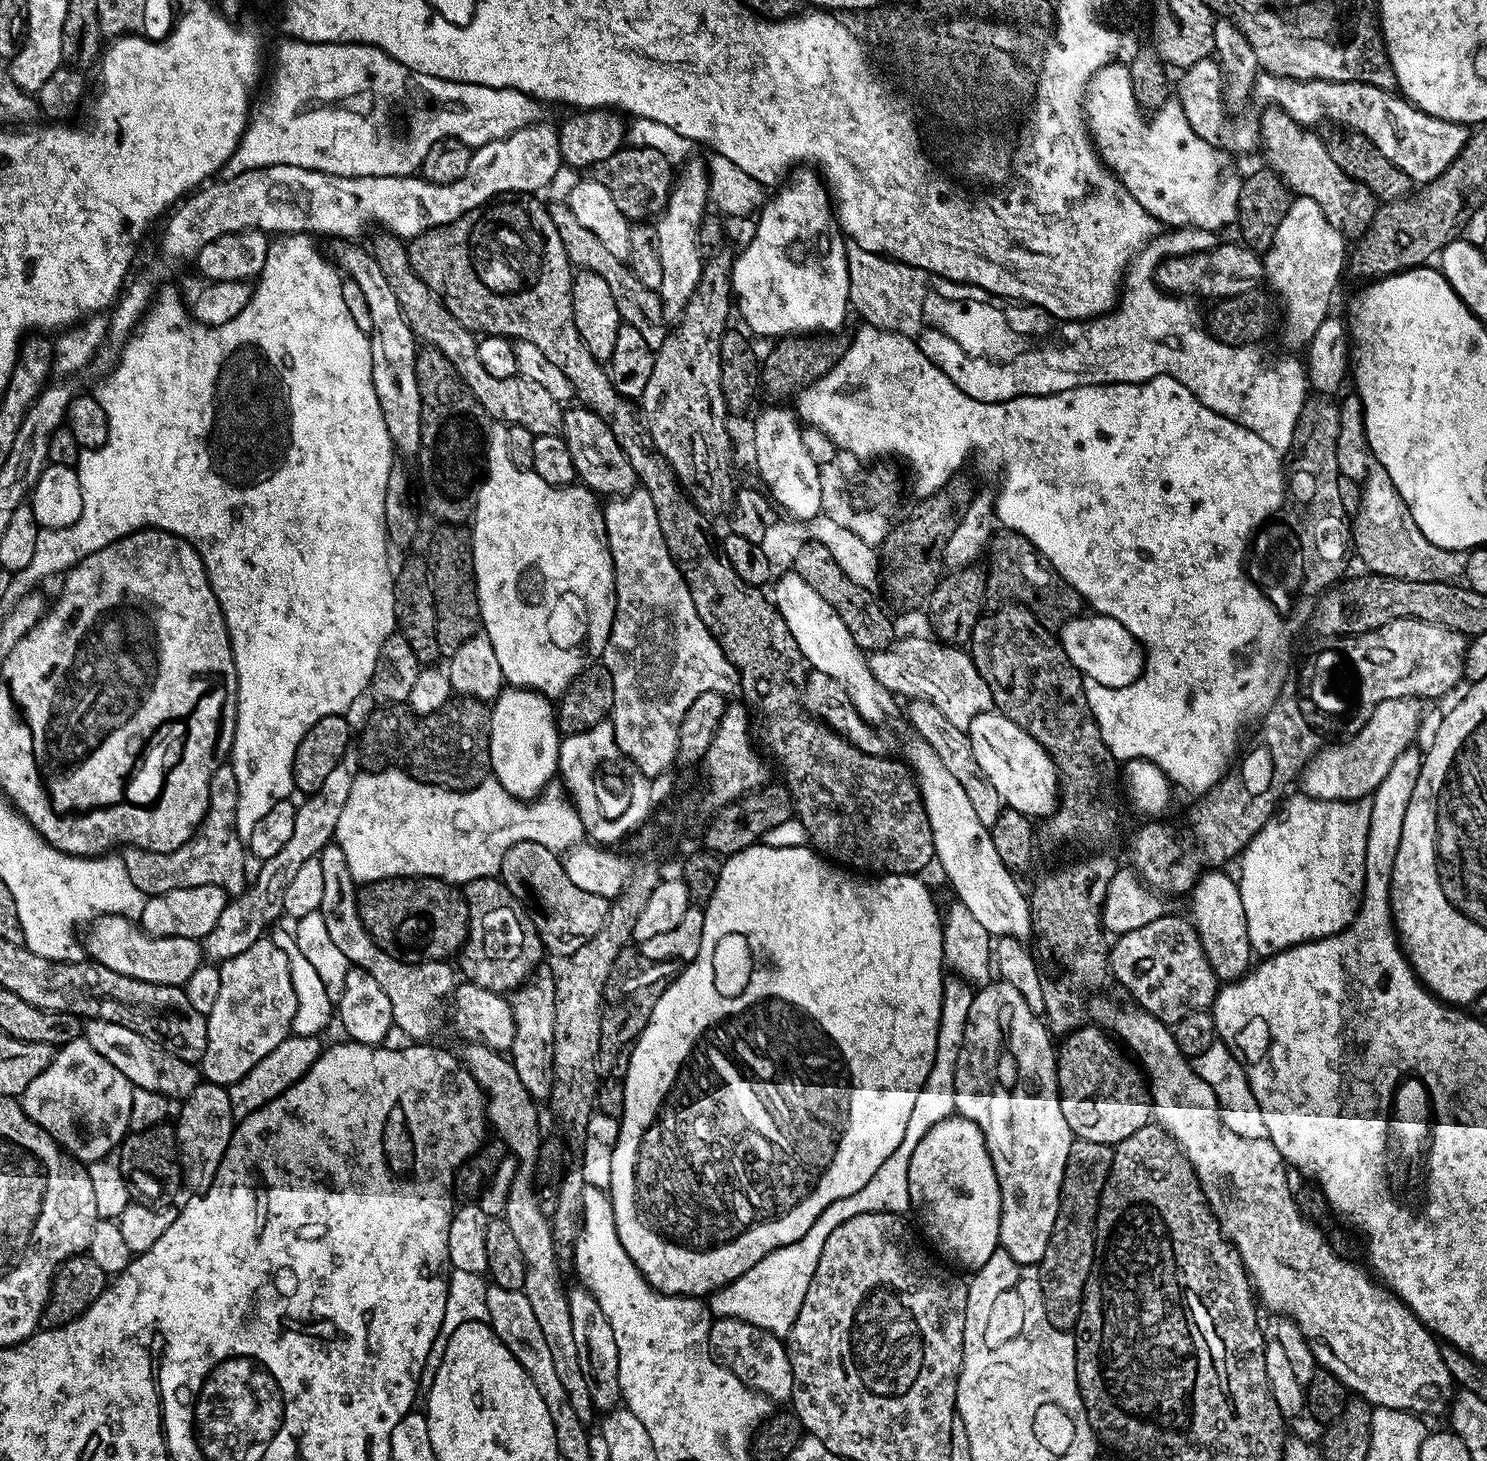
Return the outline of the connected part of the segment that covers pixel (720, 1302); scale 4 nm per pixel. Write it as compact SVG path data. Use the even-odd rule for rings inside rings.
M955 974L945 975L942 986L942 1014L938 1026L938 1050L934 1054L934 1066L930 1066L930 1074L922 1090L918 1090L918 1098L914 1102L910 1122L906 1122L906 1135L898 1145L898 1150L894 1150L894 1154L890 1154L890 1158L882 1162L878 1174L874 1174L874 1178L870 1178L870 1182L866 1182L862 1190L854 1190L854 1194L826 1206L826 1210L822 1210L814 1226L810 1226L810 1230L806 1230L806 1234L798 1242L787 1244L766 1254L762 1262L756 1263L746 1274L740 1275L725 1288L719 1288L717 1292L712 1293L710 1312L713 1317L737 1317L775 1336L787 1337L805 1300L806 1290L809 1289L809 1282L813 1278L814 1270L818 1266L818 1258L822 1254L822 1246L826 1246L826 1238L830 1238L830 1234L834 1234L834 1230L838 1230L842 1222L858 1214L871 1212L904 1214L909 1211L912 1199L908 1185L908 1171L914 1146L922 1142L922 1138L935 1124L953 1115L958 1108L958 1094L954 1090L954 1078L958 1074L956 1062L962 1056L966 1018L970 1018L970 1002L973 995L973 985L967 980ZM792 1276L797 1278L797 1282L791 1280Z

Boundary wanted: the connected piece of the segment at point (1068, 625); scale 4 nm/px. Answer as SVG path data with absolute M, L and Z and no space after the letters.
M1081 614L1066 622L1059 629L1058 639L1062 650L1066 650L1066 658L1078 669L1080 675L1095 684L1107 688L1130 686L1144 673L1146 649L1120 620L1113 616L1099 614Z

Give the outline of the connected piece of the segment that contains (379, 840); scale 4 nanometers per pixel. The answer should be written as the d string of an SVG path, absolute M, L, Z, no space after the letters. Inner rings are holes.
M364 770L361 771L358 777L358 800L359 796L360 808L354 809L355 807L353 807L350 812L350 818L345 818L338 822L334 840L335 843L340 845L342 854L346 854L346 866L350 866L352 879L361 885L396 876L434 876L451 884L463 886L478 878L496 876L502 866L502 858L506 854L506 850L510 850L510 846L514 846L518 842L538 842L554 853L563 854L569 848L576 847L586 836L582 818L579 817L579 812L569 796L563 780L560 778L553 778L550 783L544 785L544 791L535 800L525 802L517 800L515 796L511 796L494 778L482 781L477 788L471 788L469 792L452 792L449 788L439 788L433 784L416 780L414 777L408 776L405 772L399 770Z

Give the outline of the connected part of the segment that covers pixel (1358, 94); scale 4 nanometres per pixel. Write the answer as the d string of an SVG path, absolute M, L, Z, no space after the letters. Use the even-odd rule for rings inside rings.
M1260 74L1256 78L1254 92L1256 96L1260 95L1266 103L1277 104L1284 111L1281 113L1293 124L1312 130L1317 127L1315 124L1332 119L1345 124L1348 132L1360 132L1384 159L1394 162L1394 166L1402 169L1416 186L1423 186L1441 176L1452 165L1454 158L1458 158L1458 154L1464 148L1464 143L1470 135L1465 125L1431 116L1395 91L1384 91L1378 86L1359 84L1356 81L1293 80L1290 77Z

